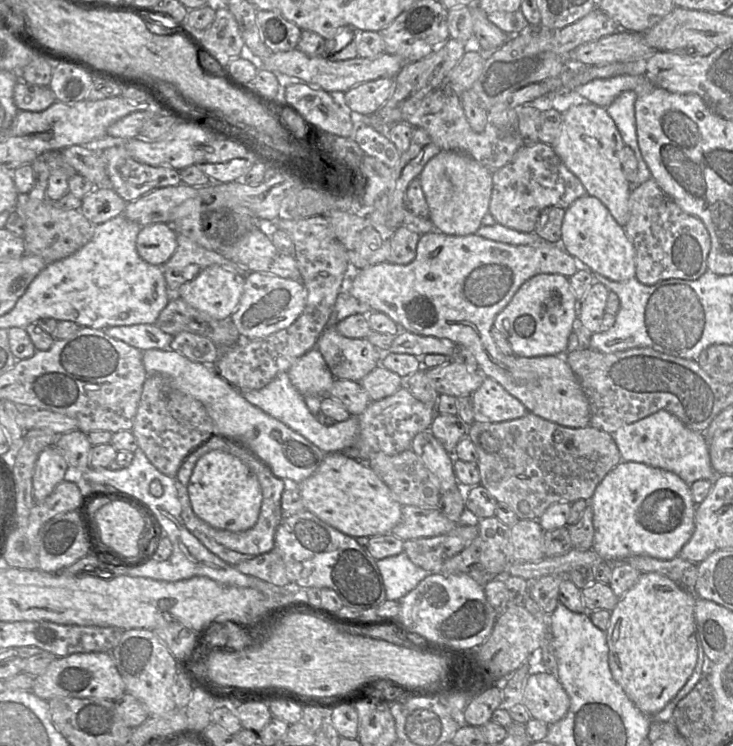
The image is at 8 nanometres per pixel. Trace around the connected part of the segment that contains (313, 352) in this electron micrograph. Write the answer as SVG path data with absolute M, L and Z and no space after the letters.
M316 346L299 357L287 373L291 383L302 396L324 397L328 395L335 380Z

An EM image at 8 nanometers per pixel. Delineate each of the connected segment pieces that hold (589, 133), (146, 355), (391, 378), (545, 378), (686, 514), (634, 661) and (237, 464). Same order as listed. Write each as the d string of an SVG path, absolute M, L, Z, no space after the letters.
M593 103L571 105L562 112L560 133L552 142L556 154L582 182L587 194L598 198L624 228L630 216L629 196L632 184L626 179L621 162L625 143L606 108Z
M170 349L146 350L142 352L142 360L148 375L161 374L167 376L174 383L174 388L192 396L204 405L213 424L213 432L210 434L210 438L234 444L240 443L267 464L275 476L287 483L300 484L314 473L323 460L326 453L284 423L248 402L238 389L230 385L215 371L214 367L192 362L182 354Z
M378 365L358 382L368 393L372 402L395 394L405 384L405 379Z
M434 231L420 235L416 256L408 264L381 262L349 274L346 291L373 312L382 312L396 322L402 330L422 336L449 339L467 347L475 356L479 370L494 379L511 395L522 402L527 410L541 418L570 428L590 425L590 405L581 383L564 355L523 357L505 355L491 335L496 316L511 301L524 282L535 275L561 274L570 278L575 274L578 259L566 252L560 244L535 243L511 245L486 239L477 234L466 236L447 235Z
M620 461L598 484L589 500L593 508L594 543L592 549L604 562L619 563L636 555L661 560L678 556L694 532L696 504L690 486L673 472L633 461Z
M641 573L634 586L618 600L611 611L606 640L612 676L633 704L647 716L652 717L661 711L676 696L697 664L698 631L694 613L697 598L693 590L679 586L664 575Z
M222 450L205 453L192 472L188 494L194 513L210 526L231 532L252 528L259 517L262 489L255 472L238 457Z

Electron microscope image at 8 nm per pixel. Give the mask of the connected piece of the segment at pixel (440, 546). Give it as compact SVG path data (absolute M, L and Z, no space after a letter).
M465 507L460 523L453 530L435 537L404 541L404 552L418 567L430 573L440 573L446 560L460 553L477 537L478 520Z

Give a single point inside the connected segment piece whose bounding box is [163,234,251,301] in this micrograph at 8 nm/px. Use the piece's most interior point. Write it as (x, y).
(190, 258)

